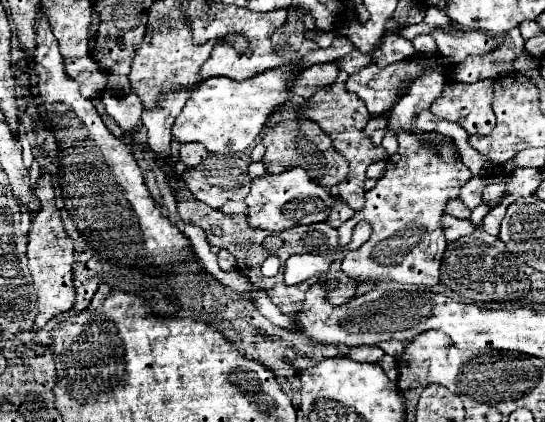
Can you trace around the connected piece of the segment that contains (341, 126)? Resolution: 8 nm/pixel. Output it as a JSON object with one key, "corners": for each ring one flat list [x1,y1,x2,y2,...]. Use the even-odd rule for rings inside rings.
{"corners":[[340,71,338,79,334,85,330,87,322,87,318,89,318,93,306,101,306,105,300,109,300,113,304,117,308,117,310,121,318,123,332,139,336,151,340,155,344,155,350,163,350,173,348,177,338,183,336,191,338,191,338,197,348,203,354,211,360,211,364,207,364,181,366,181,366,169,370,163,376,163,380,159,388,159,388,153,384,147,376,147,366,135,364,135,364,127,370,119,370,113,366,111,364,103,358,99,358,95,354,93,348,93,346,91,346,81,348,81,348,75,344,71]]}

